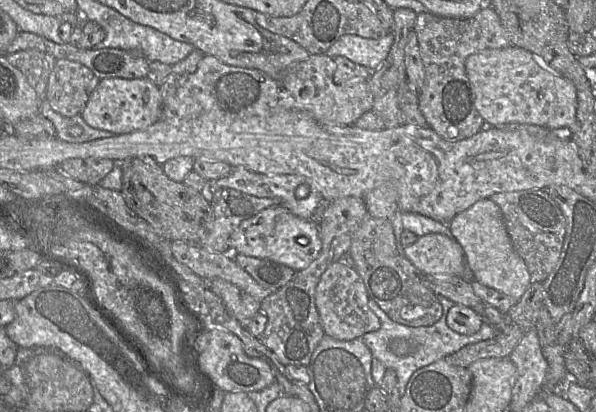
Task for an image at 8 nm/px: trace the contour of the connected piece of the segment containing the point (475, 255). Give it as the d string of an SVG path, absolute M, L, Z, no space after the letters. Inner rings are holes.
M489 198L480 200L456 215L449 222L449 228L464 250L475 281L519 301L531 284L530 274L526 263L513 248L501 208Z

